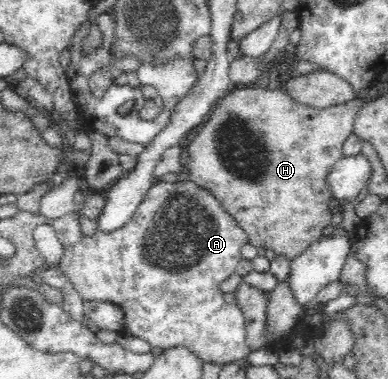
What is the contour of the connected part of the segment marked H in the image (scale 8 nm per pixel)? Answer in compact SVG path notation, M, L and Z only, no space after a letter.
M243 87L243 89L229 92L225 97L221 97L219 105L211 113L209 120L184 149L184 164L185 170L189 174L189 181L196 182L197 185L212 190L212 193L223 202L228 212L232 214L232 217L235 217L235 220L244 229L244 232L248 234L248 243L253 247L273 249L276 255L283 255L283 257L291 261L298 254L301 254L301 251L313 242L315 238L325 233L327 227L333 227L333 229L338 227L337 224L331 222L332 211L329 208L329 203L331 203L333 194L331 194L329 184L327 184L327 175L329 175L329 171L334 163L337 163L337 160L344 156L342 147L344 141L353 134L353 121L357 117L357 111L363 109L370 100L371 98L355 98L338 106L315 109L313 106L295 103L291 97L285 95L279 89L271 91L271 89L263 89L260 87Z

